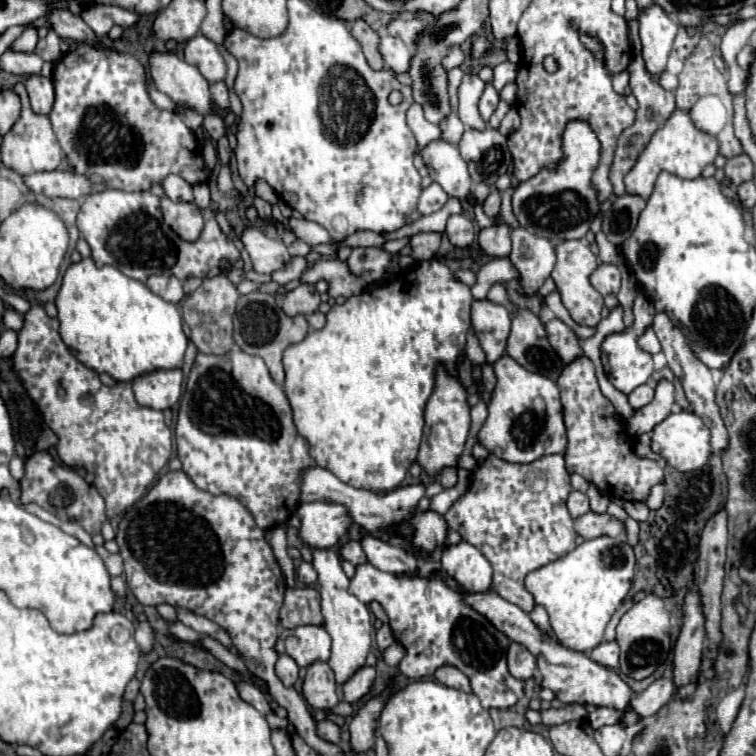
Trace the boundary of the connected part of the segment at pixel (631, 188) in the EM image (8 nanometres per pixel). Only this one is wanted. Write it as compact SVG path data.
M676 110L668 118L668 122L660 130L654 132L652 140L648 142L648 146L640 154L638 162L634 164L634 168L626 174L626 178L624 178L626 192L648 200L650 194L652 194L654 182L656 182L656 178L658 178L660 172L670 172L670 174L676 174L678 178L698 178L700 172L708 164L712 164L712 160L716 158L716 154L718 154L718 142L712 136L708 136L706 132L698 130L690 122L688 112Z

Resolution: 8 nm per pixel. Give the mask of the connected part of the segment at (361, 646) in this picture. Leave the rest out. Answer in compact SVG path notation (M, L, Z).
M314 548L312 550L312 566L318 572L318 584L322 594L322 614L324 614L324 628L332 636L332 656L328 660L330 668L336 674L336 682L342 684L342 680L348 680L362 664L366 664L366 654L370 650L370 610L364 602L360 602L354 594L350 594L346 578L342 570L342 562L338 552L326 548Z

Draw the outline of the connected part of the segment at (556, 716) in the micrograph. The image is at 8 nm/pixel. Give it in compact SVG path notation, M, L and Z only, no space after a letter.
M568 704L562 708L542 710L542 724L556 726L556 724L564 724L570 720L584 720L586 716L588 716L588 712L586 712L584 704Z

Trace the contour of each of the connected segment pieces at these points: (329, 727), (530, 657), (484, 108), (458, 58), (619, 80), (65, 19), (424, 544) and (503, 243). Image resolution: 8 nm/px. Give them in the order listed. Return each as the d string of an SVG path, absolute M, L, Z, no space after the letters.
M324 720L324 722L318 722L318 736L326 742L332 742L332 744L340 744L340 726L332 720Z
M512 642L508 648L508 670L518 680L530 680L536 670L534 654L528 648L524 648L522 644Z
M486 84L486 90L484 90L484 94L482 94L482 98L480 98L480 104L478 104L480 116L482 116L484 122L490 120L494 108L496 108L496 104L498 104L498 100L500 100L500 98L498 98L498 92L494 90L494 86L492 86L492 84Z
M456 46L456 48L452 48L444 58L442 58L442 66L444 66L444 70L452 70L452 68L456 68L456 66L460 66L462 62L464 62L464 52Z
M624 70L624 72L621 72L620 74L617 74L616 76L612 76L612 83L613 83L614 90L618 94L625 95L625 89L627 88L629 83L628 70Z
M52 8L46 18L50 20L52 30L60 38L70 38L70 40L78 40L78 42L96 44L96 36L86 26L86 22L82 20L82 16L72 14L68 8Z
M432 510L428 512L416 512L412 518L412 524L416 526L416 534L412 540L414 548L422 548L428 556L432 555L432 550L436 546L446 544L446 520L442 514L436 514Z
M494 224L490 228L484 228L480 232L480 248L490 254L490 256L508 256L510 254L510 246L512 246L512 240L510 240L510 226L508 224Z

